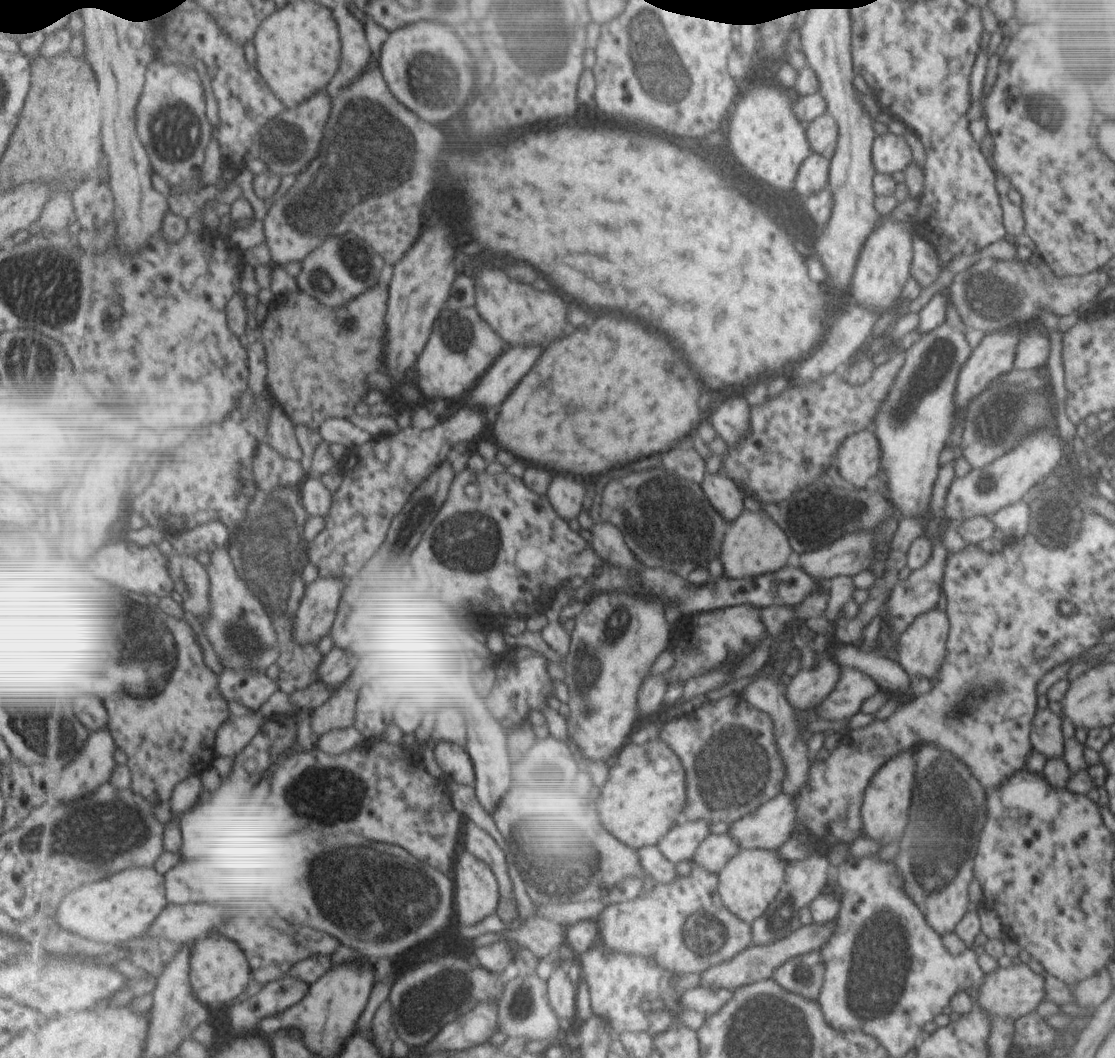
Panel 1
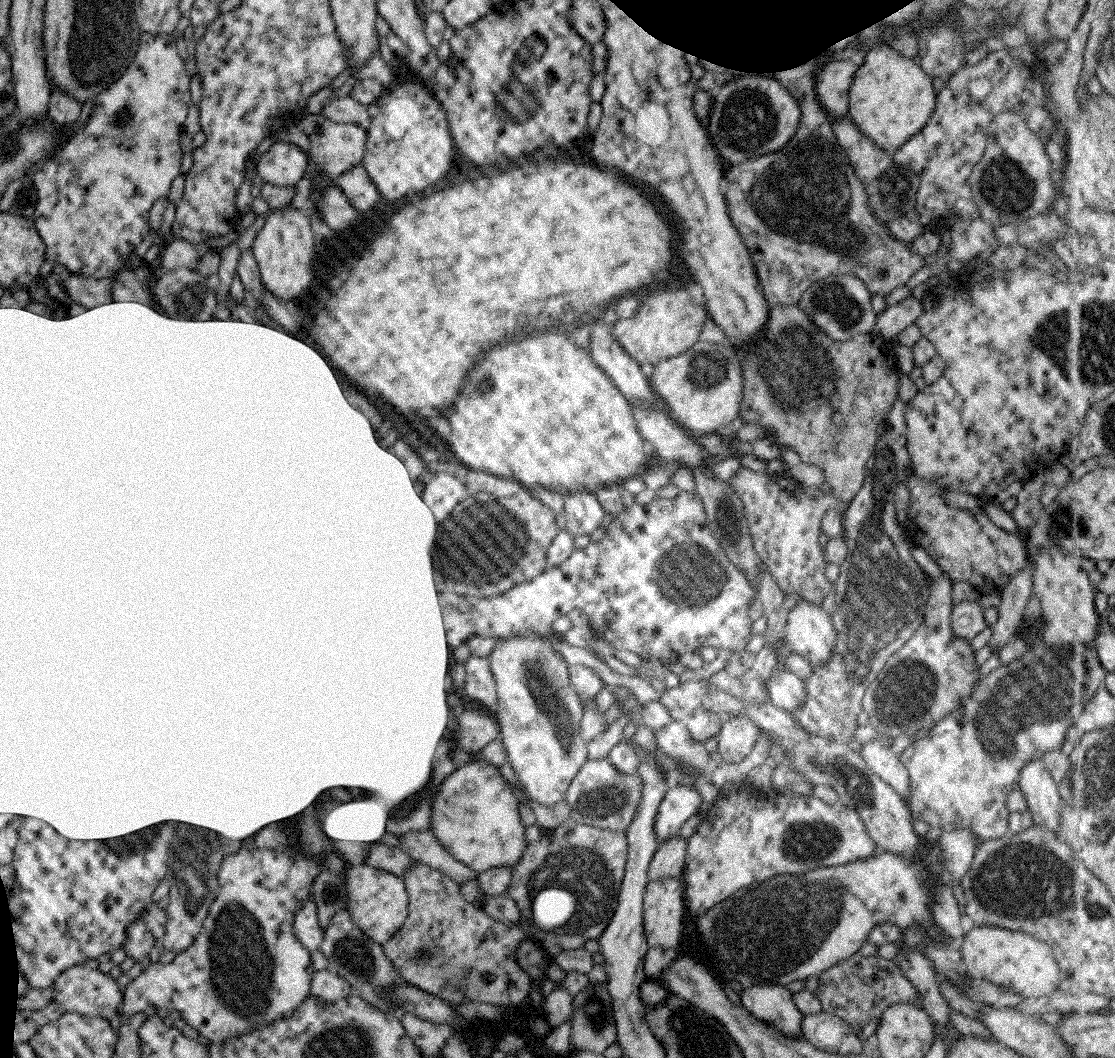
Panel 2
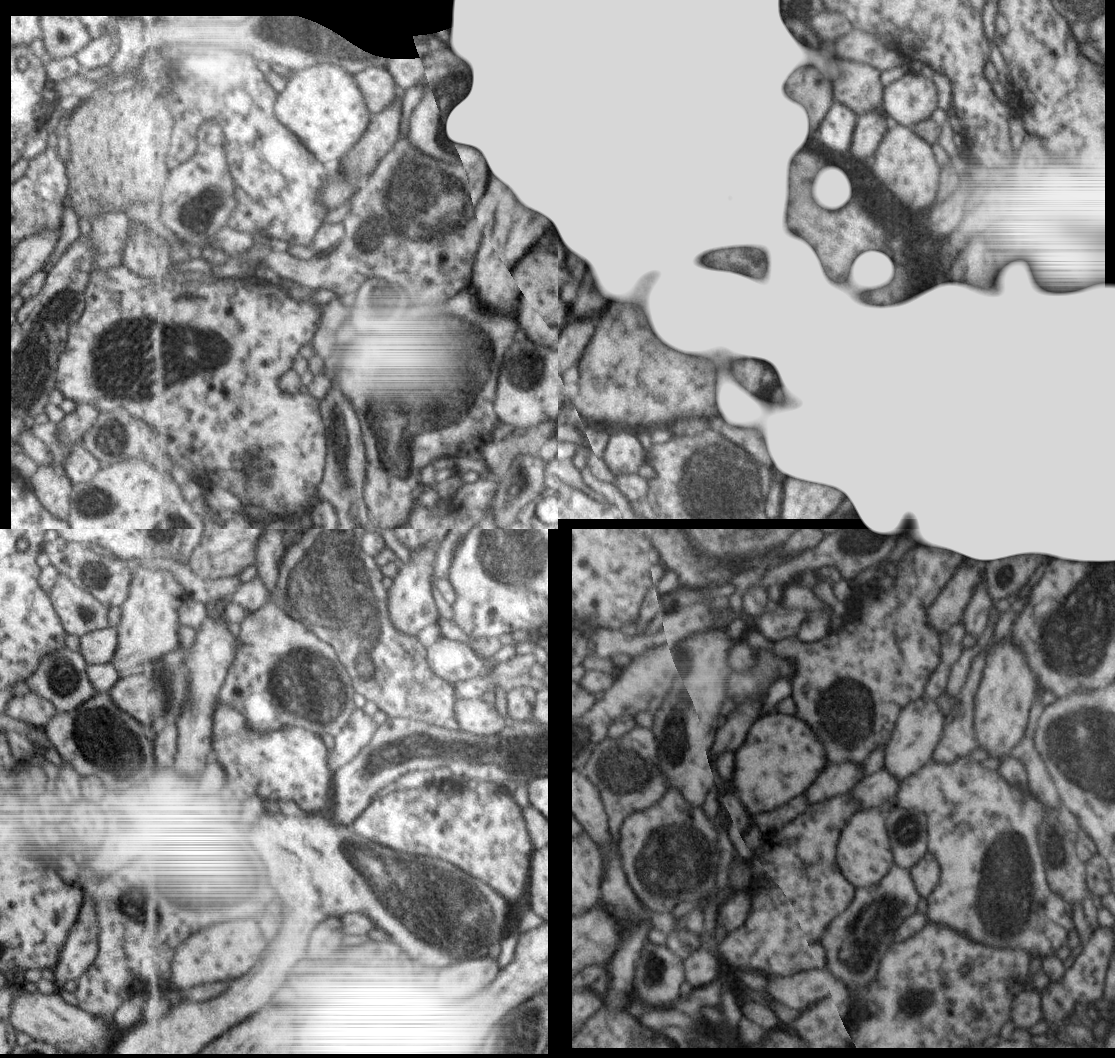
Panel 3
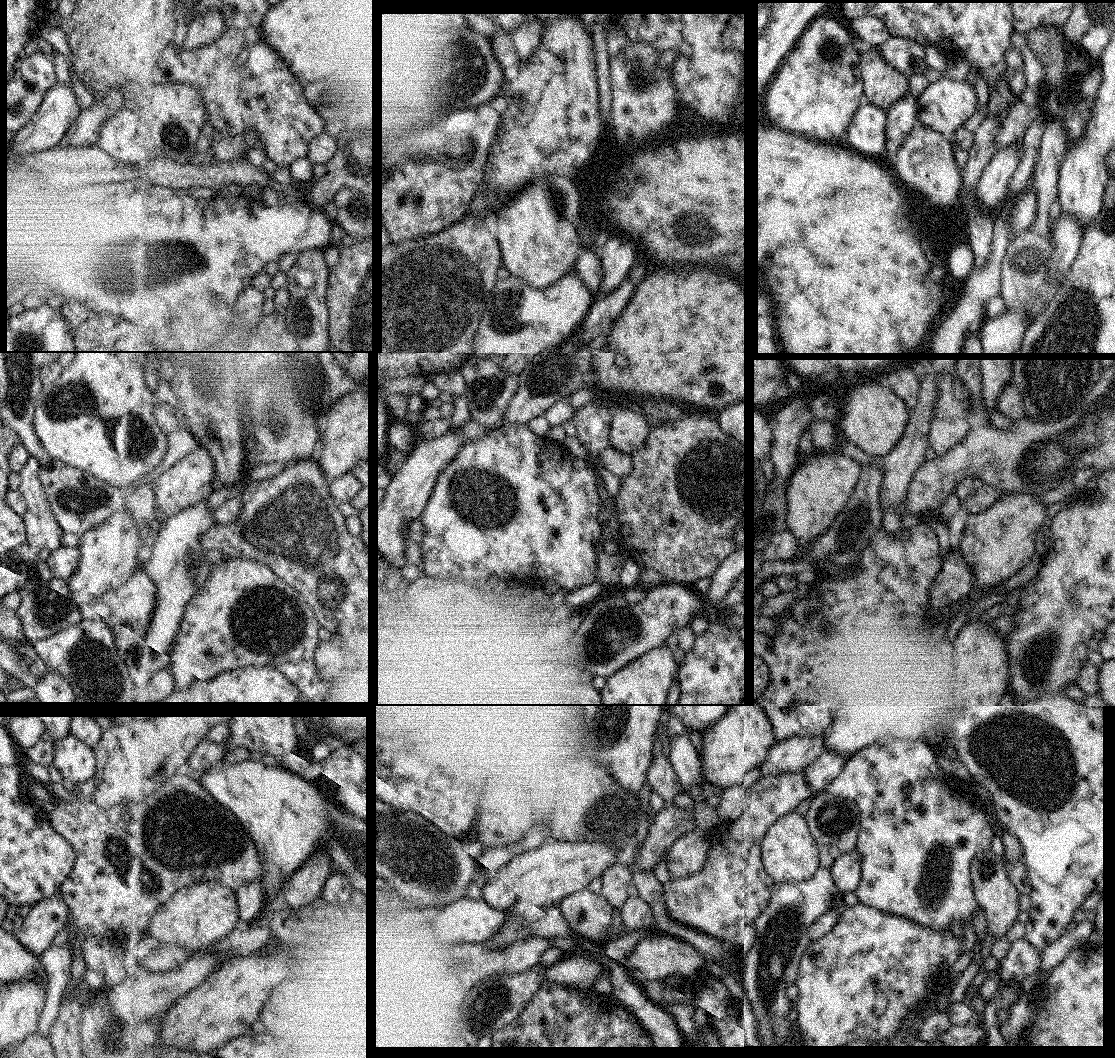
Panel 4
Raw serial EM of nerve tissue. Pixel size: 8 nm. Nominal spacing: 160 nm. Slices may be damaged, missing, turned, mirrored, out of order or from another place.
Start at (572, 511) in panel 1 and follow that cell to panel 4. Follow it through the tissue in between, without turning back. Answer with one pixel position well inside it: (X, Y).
(630, 431)

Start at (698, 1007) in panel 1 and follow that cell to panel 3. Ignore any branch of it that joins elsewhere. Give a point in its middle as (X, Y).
(832, 1026)

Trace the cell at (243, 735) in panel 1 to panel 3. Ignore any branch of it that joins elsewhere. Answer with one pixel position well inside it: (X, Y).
(355, 737)

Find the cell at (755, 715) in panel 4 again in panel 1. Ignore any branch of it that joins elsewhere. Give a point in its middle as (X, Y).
(647, 794)

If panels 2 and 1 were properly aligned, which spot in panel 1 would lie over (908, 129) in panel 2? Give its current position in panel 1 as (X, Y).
(266, 77)

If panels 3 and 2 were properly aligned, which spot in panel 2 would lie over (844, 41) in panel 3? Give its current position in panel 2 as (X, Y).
(348, 99)

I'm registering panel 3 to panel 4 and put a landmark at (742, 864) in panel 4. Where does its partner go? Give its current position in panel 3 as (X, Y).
(794, 875)

